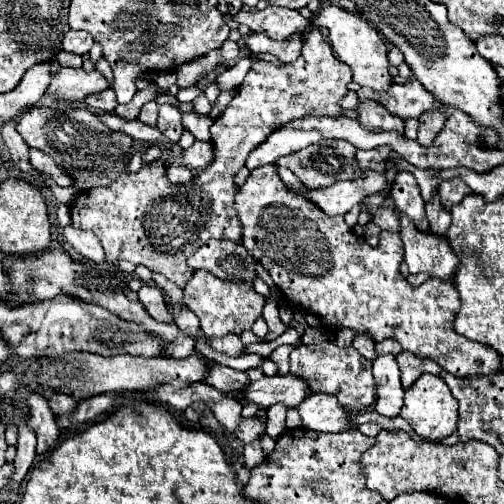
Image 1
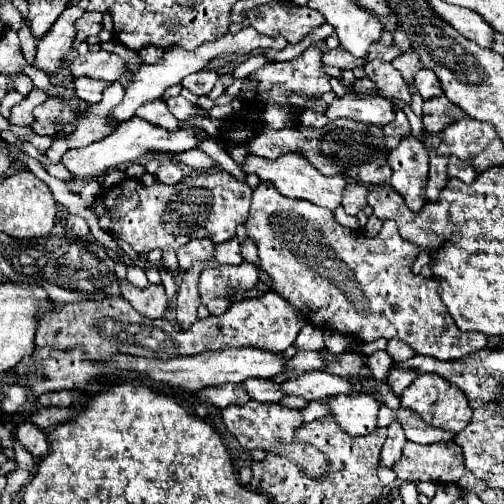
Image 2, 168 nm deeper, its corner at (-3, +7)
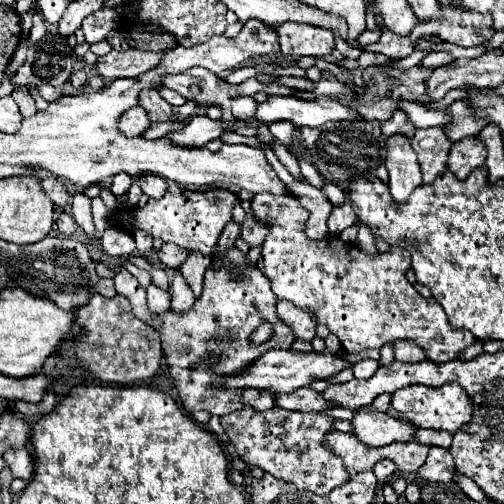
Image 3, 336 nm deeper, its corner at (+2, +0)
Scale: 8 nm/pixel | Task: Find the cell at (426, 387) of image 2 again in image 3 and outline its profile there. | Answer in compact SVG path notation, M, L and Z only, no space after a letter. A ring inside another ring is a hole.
M444 384L440 388L430 386L406 386L392 394L392 406L402 414L404 420L412 422L420 428L432 428L432 430L446 430L454 434L472 418L472 400L458 384Z

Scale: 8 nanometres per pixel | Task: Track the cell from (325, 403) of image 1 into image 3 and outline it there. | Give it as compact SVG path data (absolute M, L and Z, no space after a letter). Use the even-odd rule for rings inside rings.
M362 406L354 412L352 434L366 446L386 446L396 440L412 440L412 426L406 420L396 420L374 406Z

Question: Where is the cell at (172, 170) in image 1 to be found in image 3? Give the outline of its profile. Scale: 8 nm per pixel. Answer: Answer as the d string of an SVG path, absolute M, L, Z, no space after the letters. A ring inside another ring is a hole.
M142 174L142 176L138 178L138 186L140 186L142 192L144 192L146 196L150 196L150 198L160 198L160 196L164 196L164 192L166 192L166 188L168 188L166 180L160 178L160 176L156 176L156 174Z

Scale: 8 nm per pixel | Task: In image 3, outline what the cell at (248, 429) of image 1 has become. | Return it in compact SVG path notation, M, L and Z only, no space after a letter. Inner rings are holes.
M244 406L232 414L220 418L224 432L236 448L236 454L250 466L260 466L276 478L292 482L298 490L314 494L328 494L332 488L348 480L348 472L338 456L324 446L324 434L332 430L332 418L320 412L290 412L282 408L270 408L256 412Z

